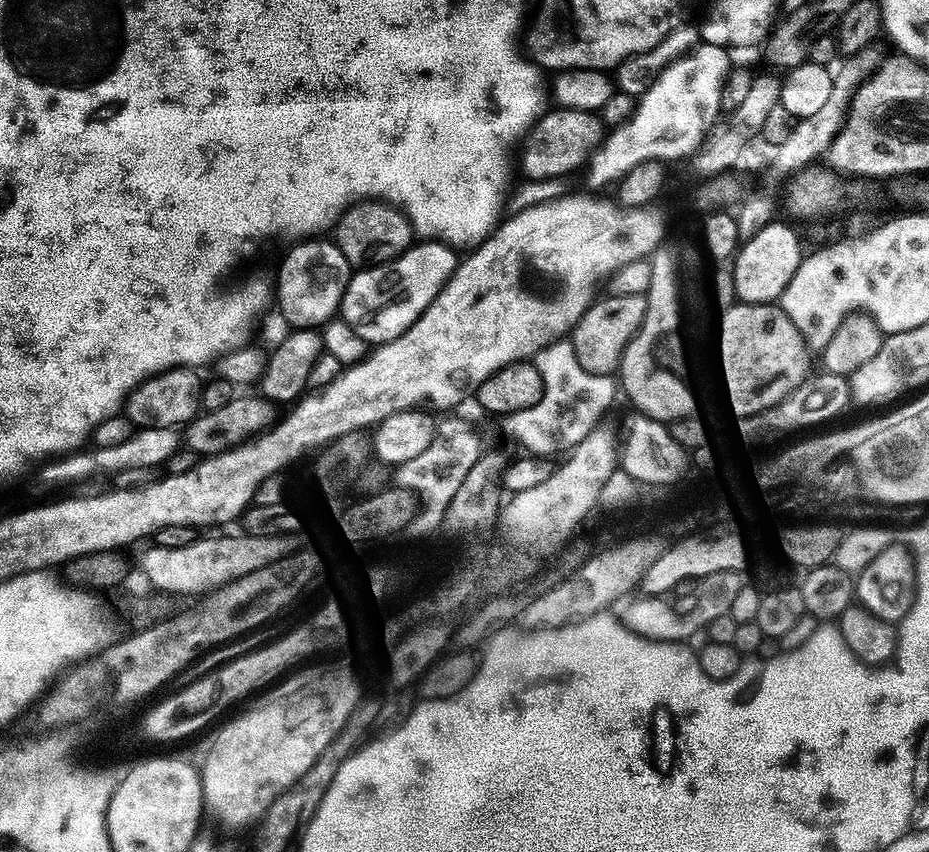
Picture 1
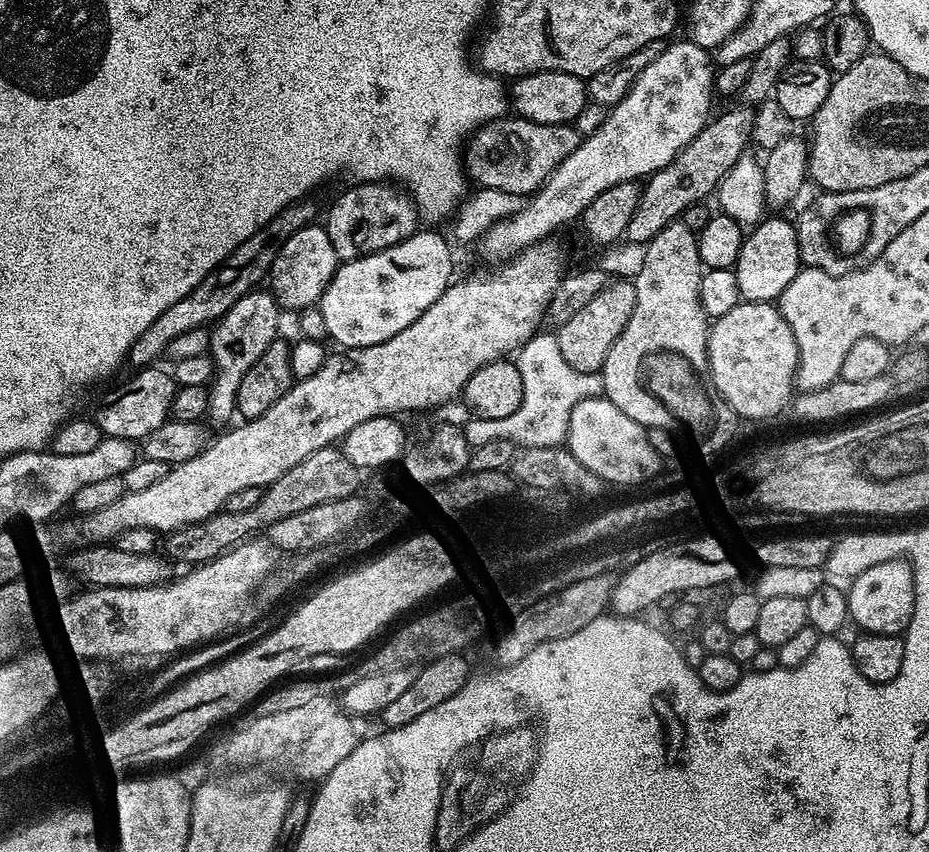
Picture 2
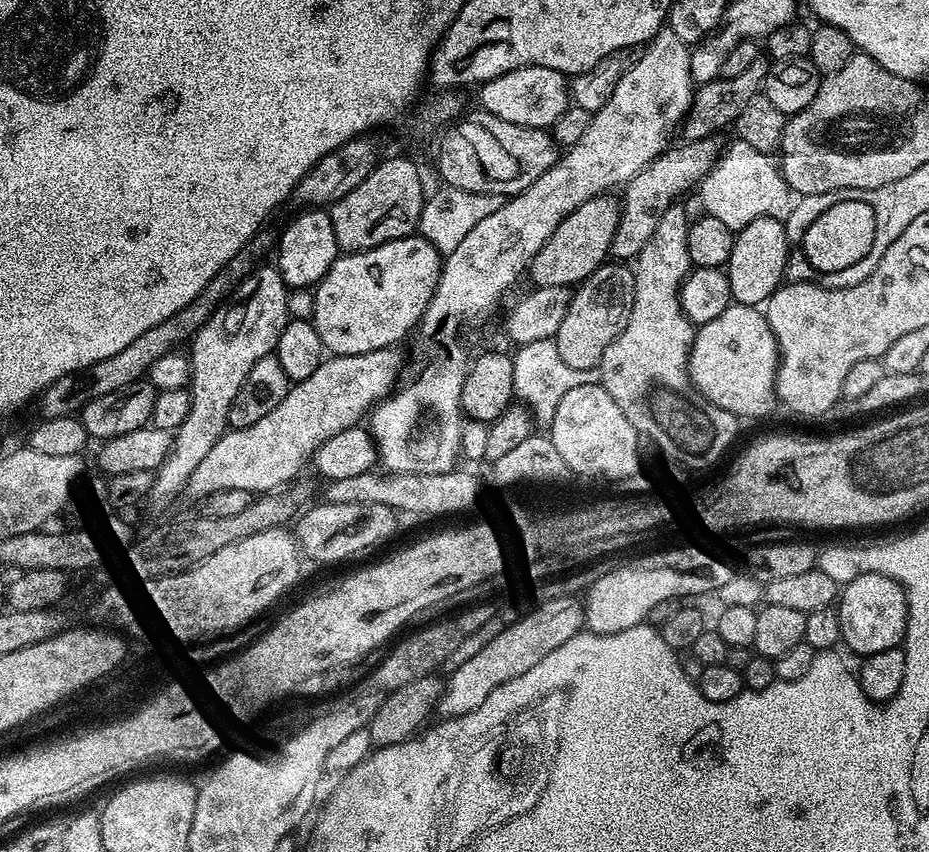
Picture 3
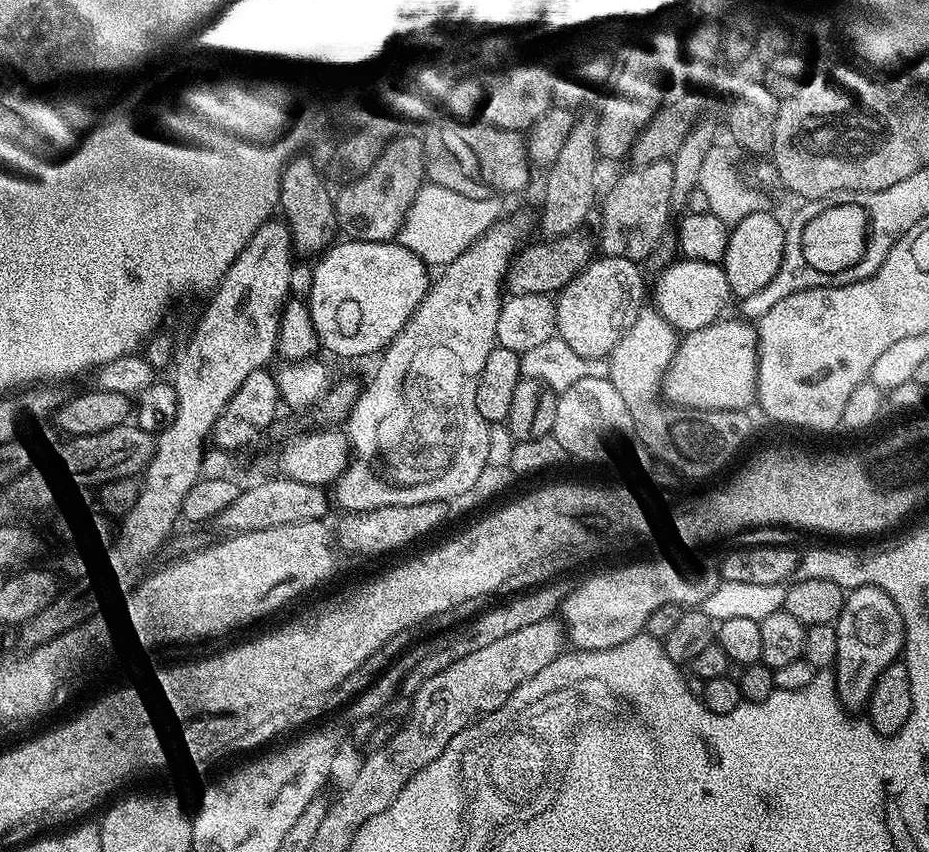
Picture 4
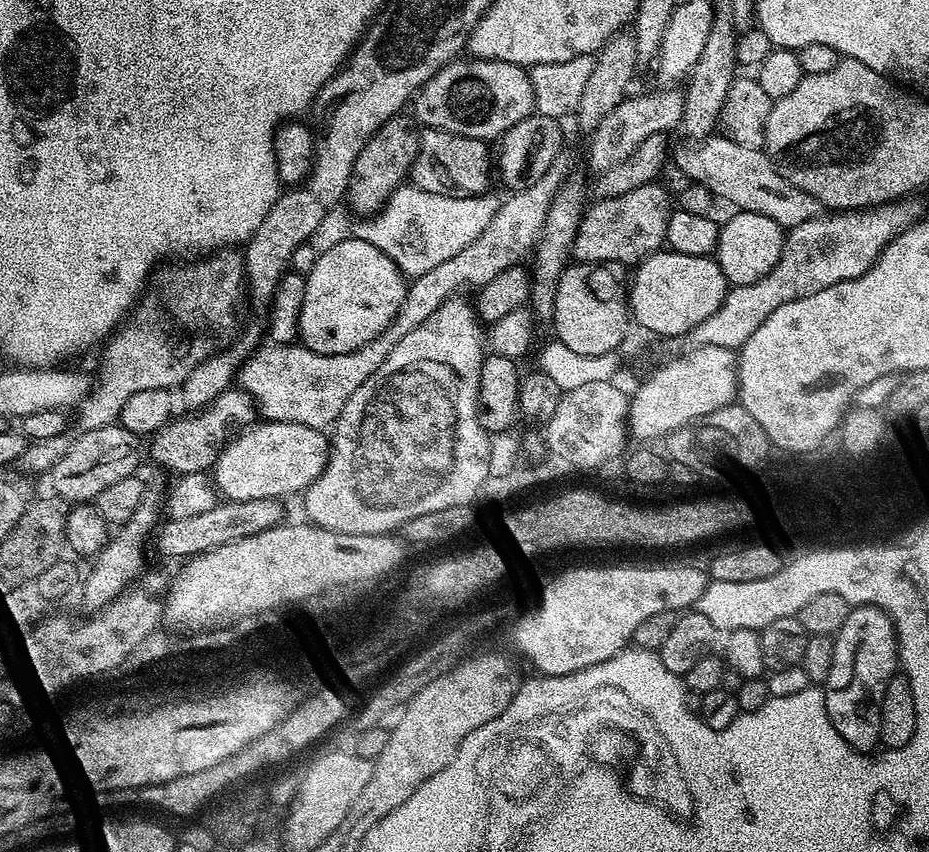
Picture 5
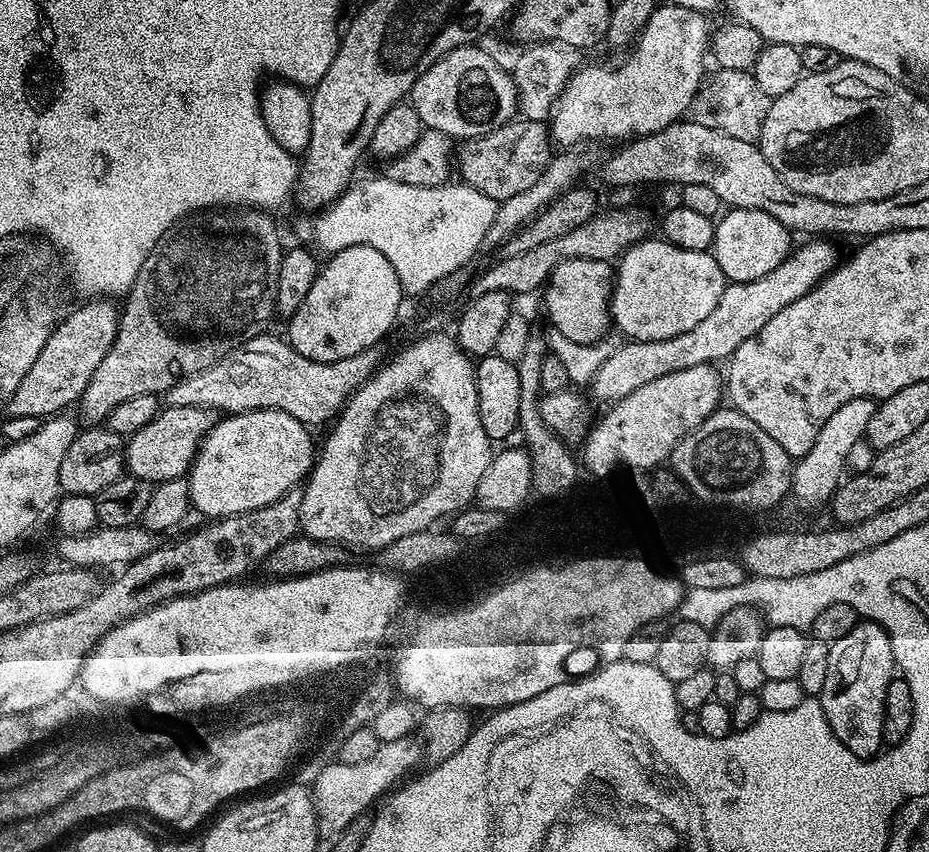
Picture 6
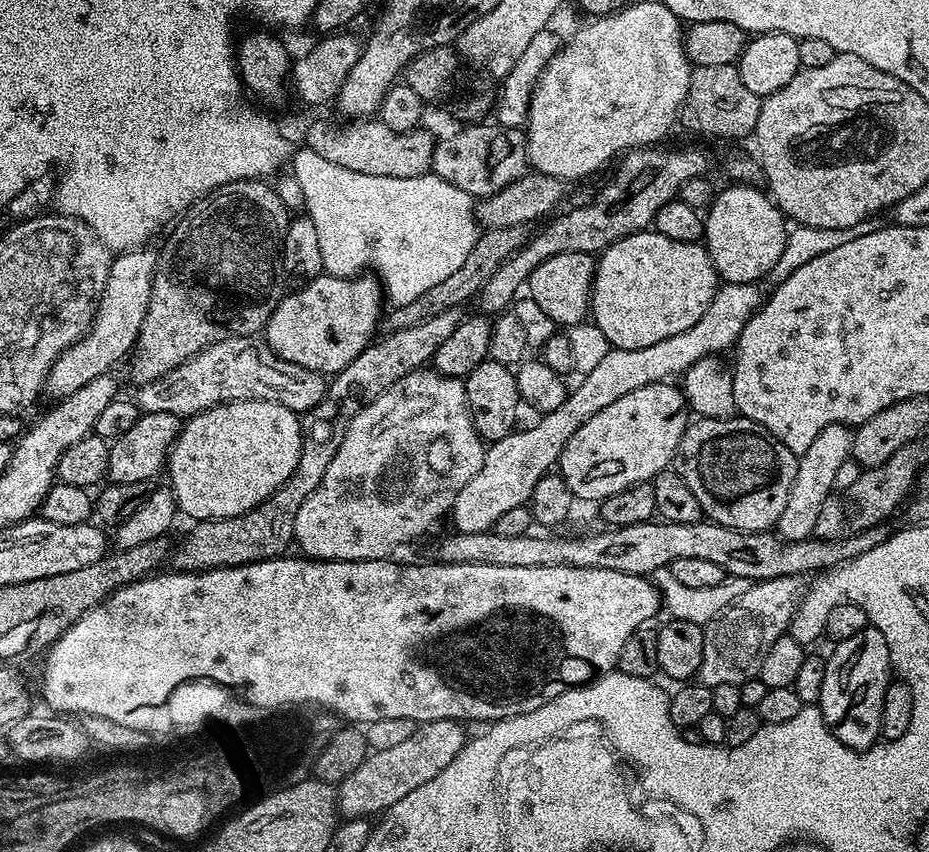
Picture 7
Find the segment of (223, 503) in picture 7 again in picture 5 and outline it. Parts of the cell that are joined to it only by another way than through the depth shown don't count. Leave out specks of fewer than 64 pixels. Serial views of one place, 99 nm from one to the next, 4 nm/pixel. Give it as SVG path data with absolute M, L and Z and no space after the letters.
M277 420L259 423L246 429L241 436L233 435L210 469L217 493L225 501L285 498L284 496L292 496L295 492L303 493L322 474L326 466L330 440L321 429L301 424L283 424Z

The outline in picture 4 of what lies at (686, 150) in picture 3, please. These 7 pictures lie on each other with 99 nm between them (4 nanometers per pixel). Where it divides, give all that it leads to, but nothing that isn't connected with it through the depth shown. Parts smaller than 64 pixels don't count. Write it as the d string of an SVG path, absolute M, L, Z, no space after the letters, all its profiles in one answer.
M667 160L651 163L650 166L632 168L624 172L612 184L608 193L603 193L598 204L600 229L594 232L594 240L599 251L606 256L626 258L644 262L661 247L664 227L672 207L672 166Z

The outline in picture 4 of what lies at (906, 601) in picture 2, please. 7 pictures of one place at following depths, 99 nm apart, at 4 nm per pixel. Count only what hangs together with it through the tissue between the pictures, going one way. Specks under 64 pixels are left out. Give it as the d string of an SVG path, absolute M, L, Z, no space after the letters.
M862 584L845 595L844 605L835 626L838 634L834 665L836 699L845 709L863 709L874 690L878 674L882 674L886 666L901 659L904 650L904 619L890 594L873 584Z

